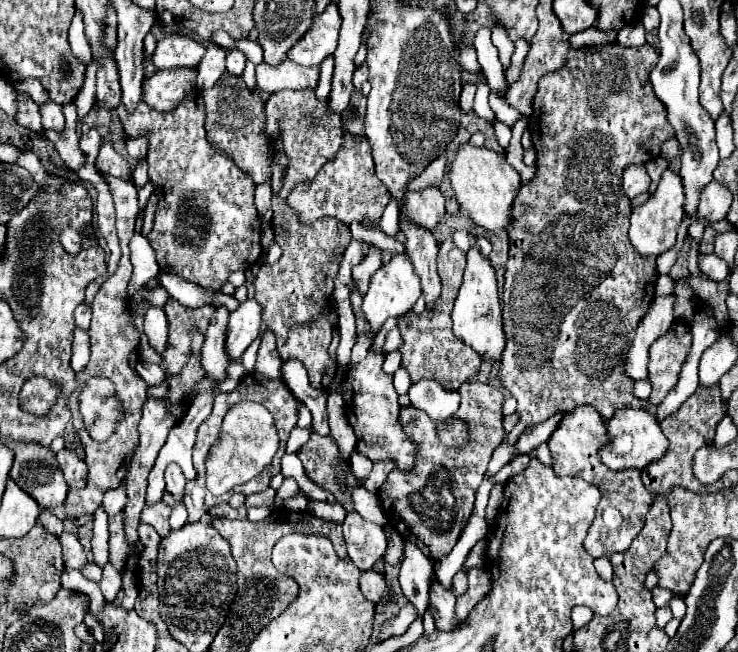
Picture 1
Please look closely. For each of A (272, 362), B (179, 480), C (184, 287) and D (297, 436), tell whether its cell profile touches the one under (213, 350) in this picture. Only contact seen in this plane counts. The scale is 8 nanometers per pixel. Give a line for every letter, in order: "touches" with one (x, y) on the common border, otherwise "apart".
A: apart
B: apart
C: touches (224, 307)
D: apart

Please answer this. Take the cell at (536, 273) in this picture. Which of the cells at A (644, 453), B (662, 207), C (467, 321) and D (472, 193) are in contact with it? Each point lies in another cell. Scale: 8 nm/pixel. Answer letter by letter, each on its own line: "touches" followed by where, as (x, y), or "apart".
A: touches (622, 408)
B: touches (630, 240)
C: touches (502, 331)
D: touches (511, 208)

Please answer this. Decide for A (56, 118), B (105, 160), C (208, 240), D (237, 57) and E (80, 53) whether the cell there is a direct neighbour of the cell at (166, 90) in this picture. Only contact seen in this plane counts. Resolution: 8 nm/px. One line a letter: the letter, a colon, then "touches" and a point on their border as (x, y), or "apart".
A: apart
B: apart
C: touches (171, 109)
D: apart
E: apart

